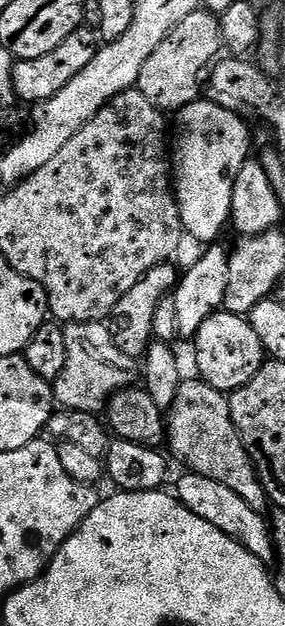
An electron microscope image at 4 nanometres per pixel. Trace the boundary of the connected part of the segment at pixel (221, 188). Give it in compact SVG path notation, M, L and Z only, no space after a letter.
M200 97L195 102L185 105L173 119L173 190L175 200L179 203L179 212L183 222L183 230L202 245L211 245L231 222L231 206L233 205L233 181L237 181L237 173L241 173L241 165L245 165L251 151L251 131L248 120L239 115L229 113L216 103L208 103Z

